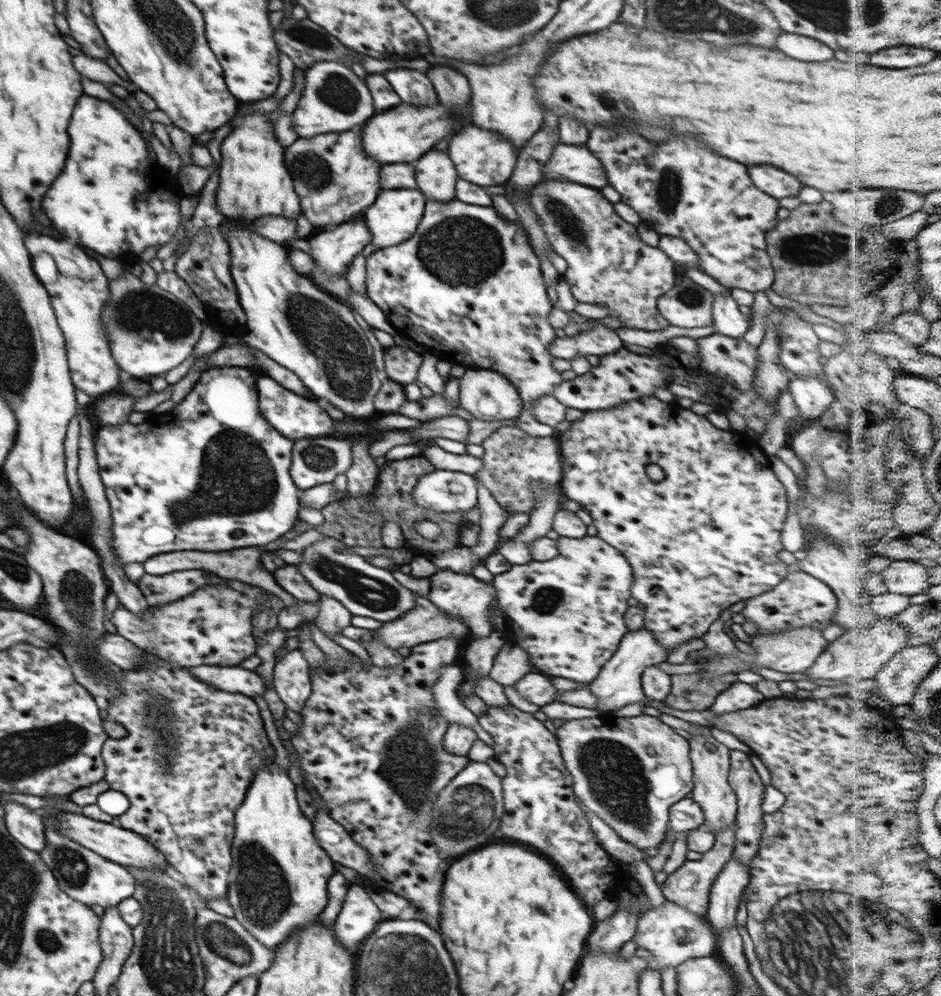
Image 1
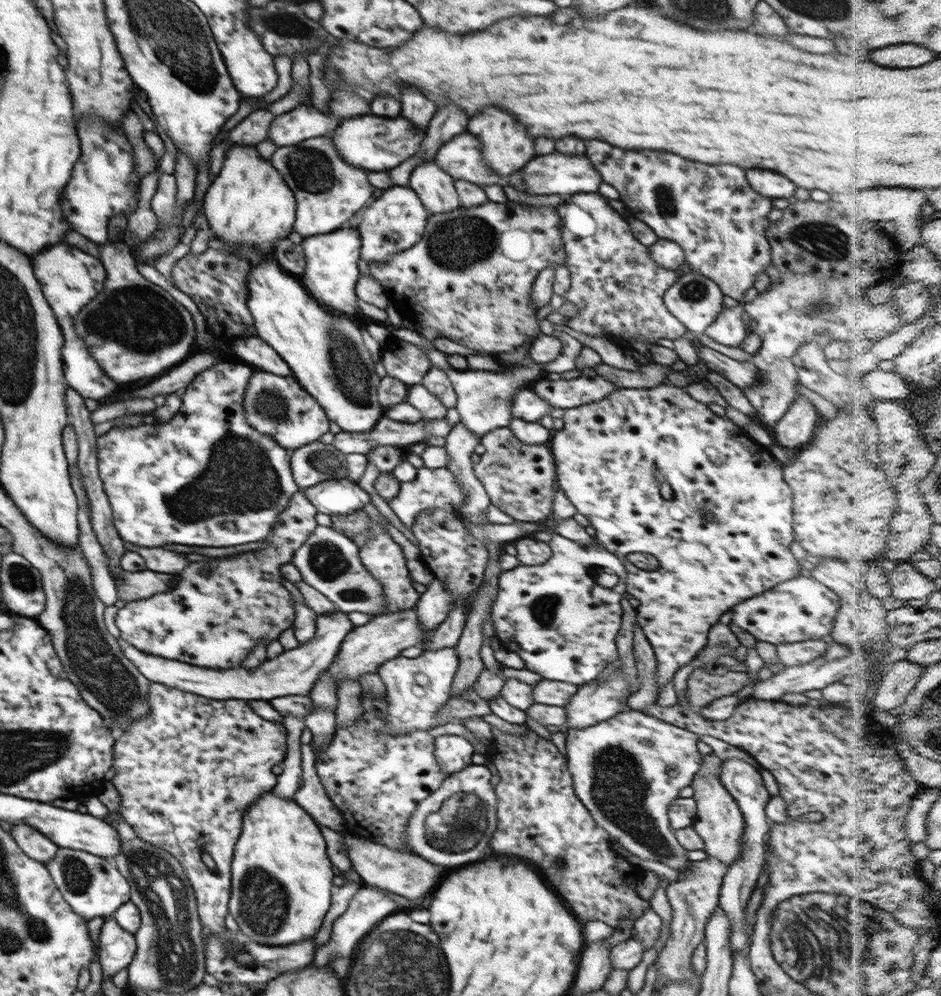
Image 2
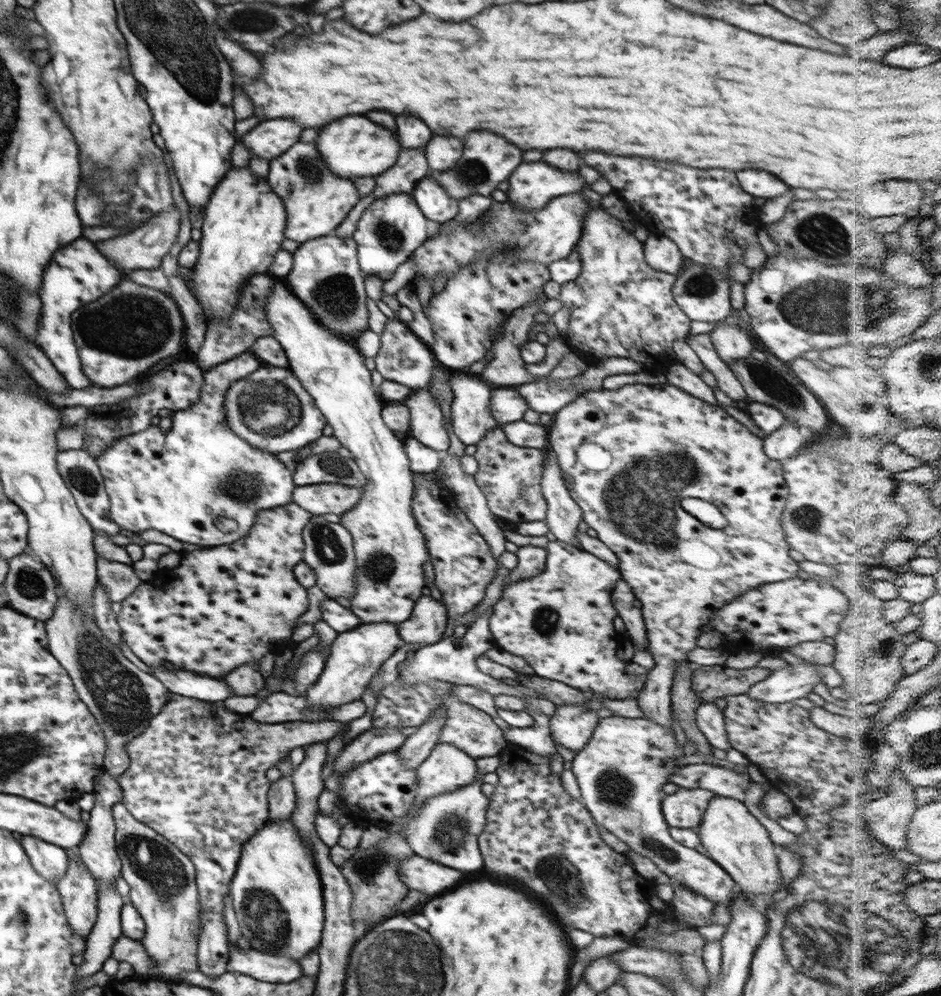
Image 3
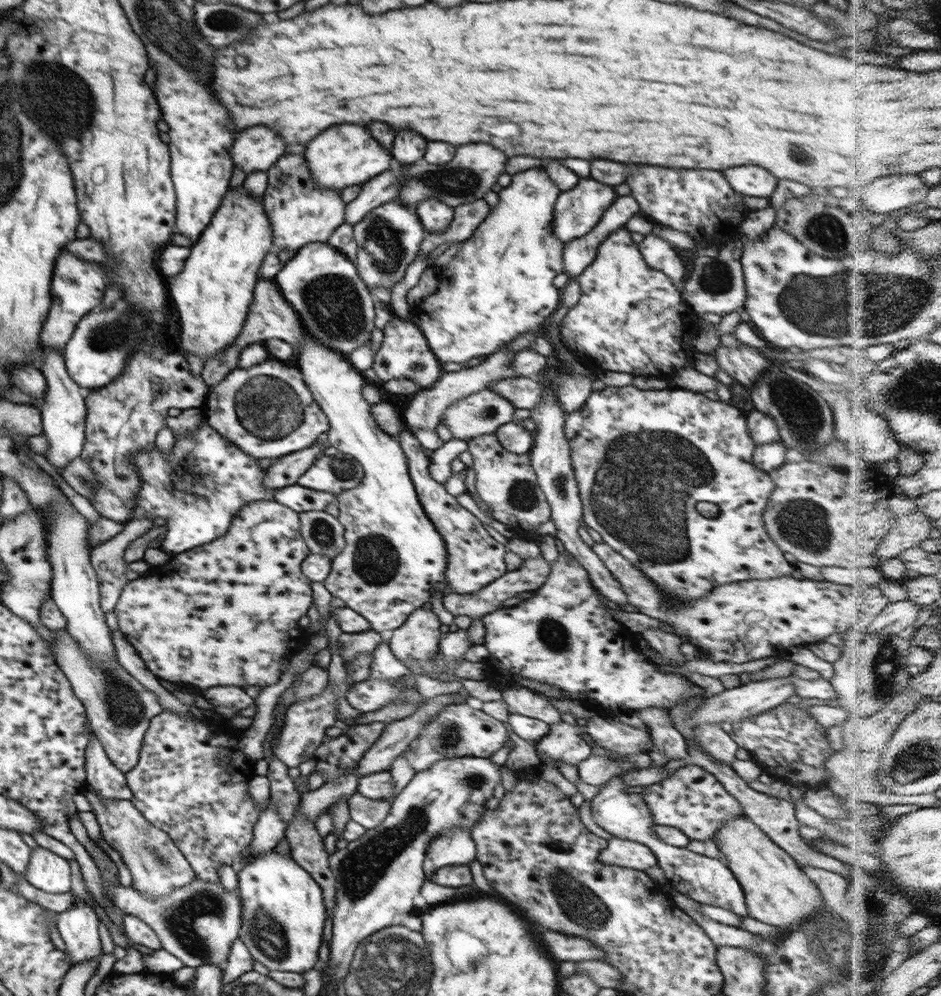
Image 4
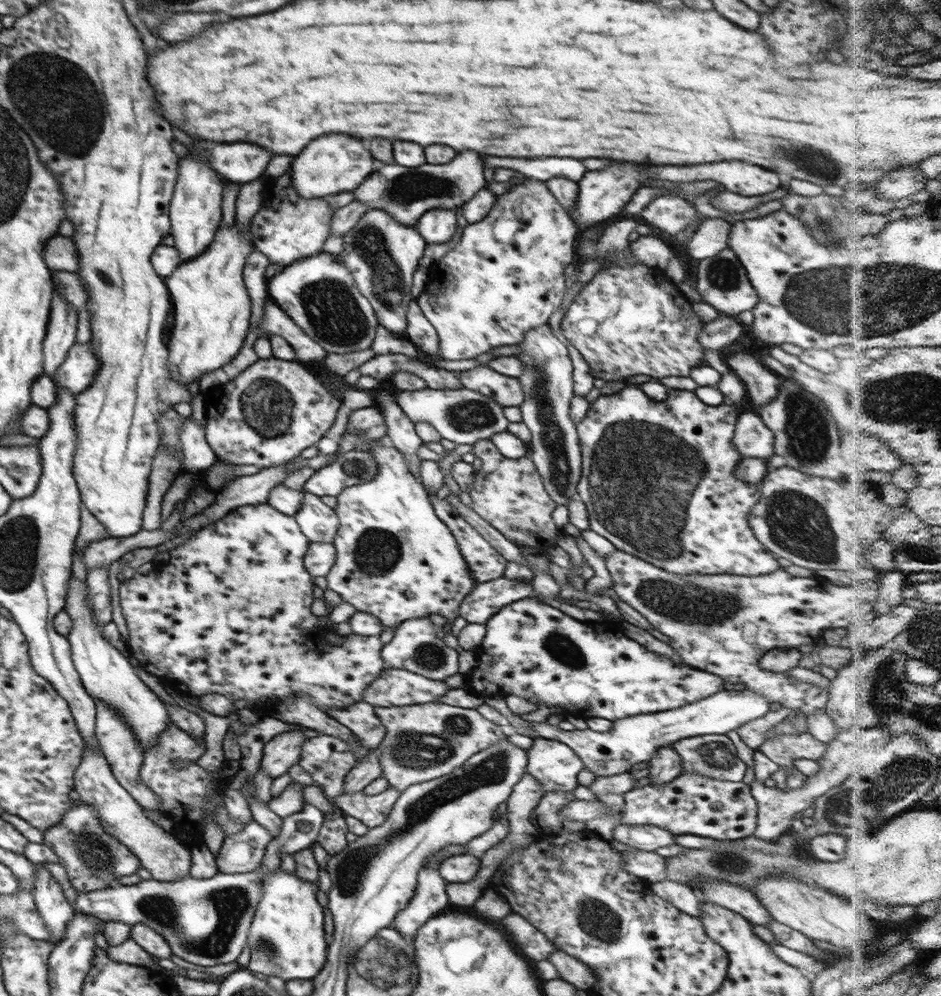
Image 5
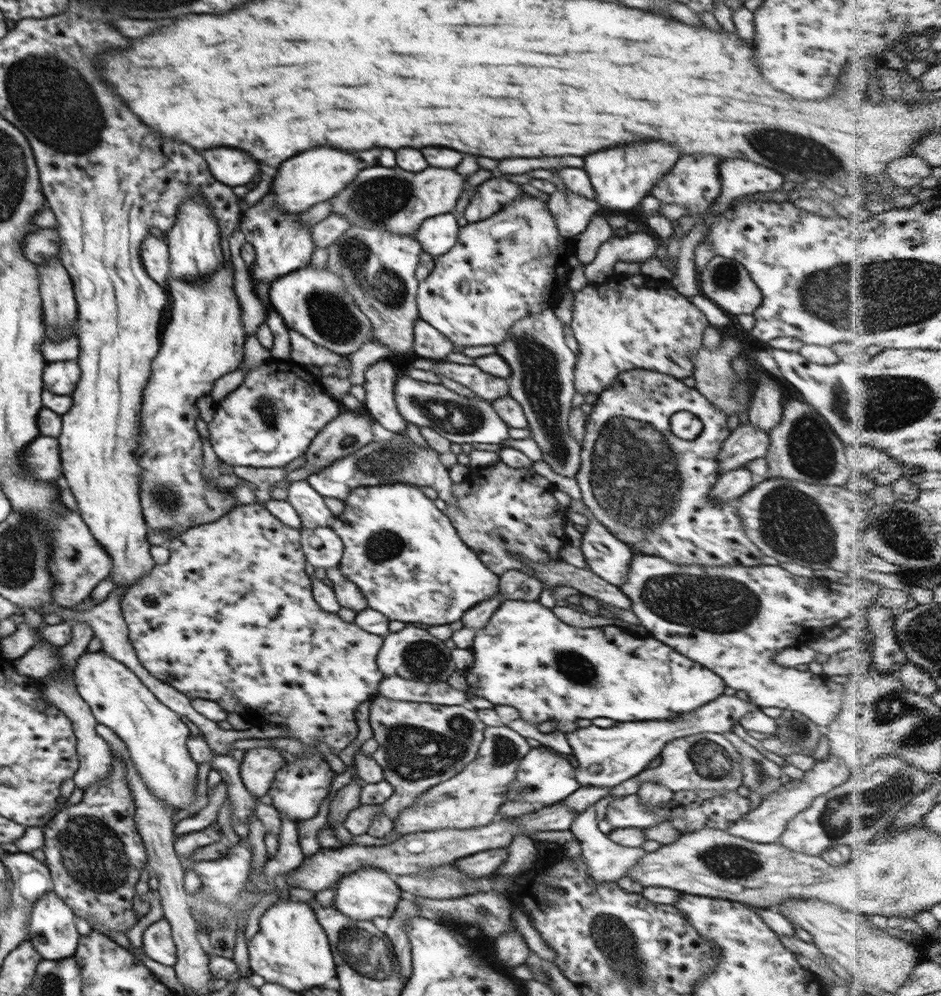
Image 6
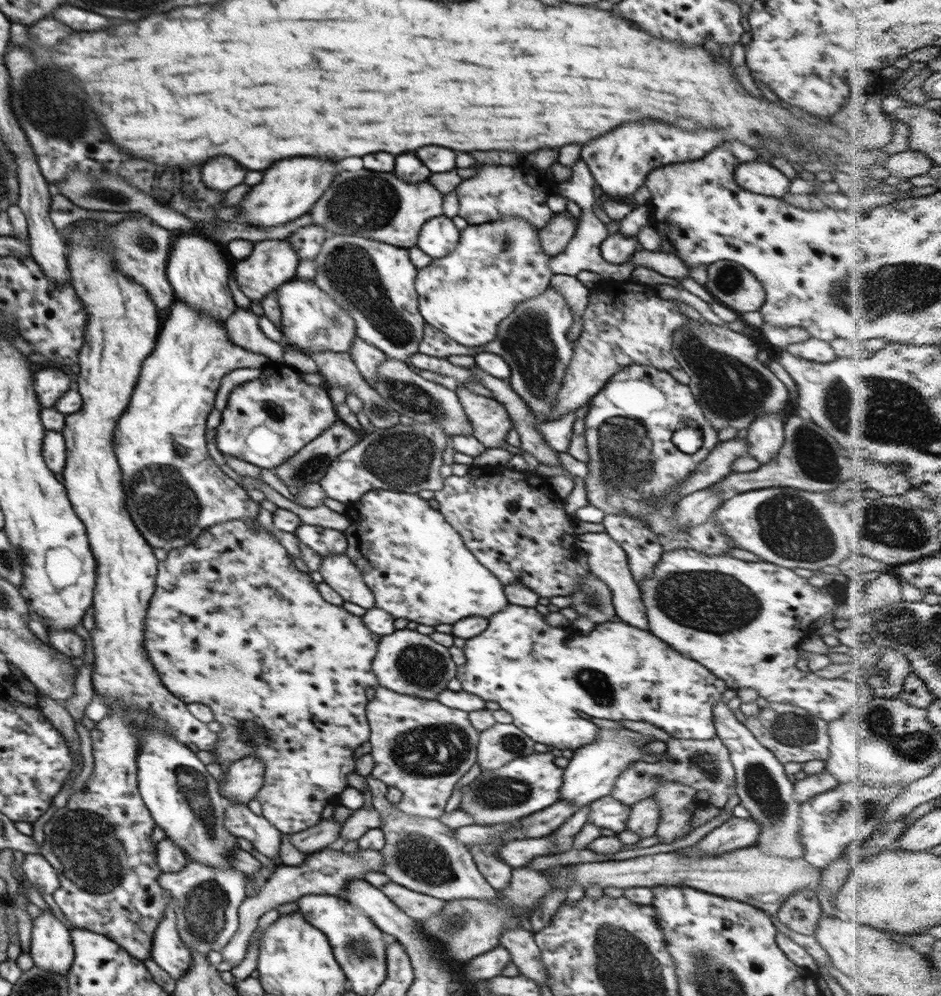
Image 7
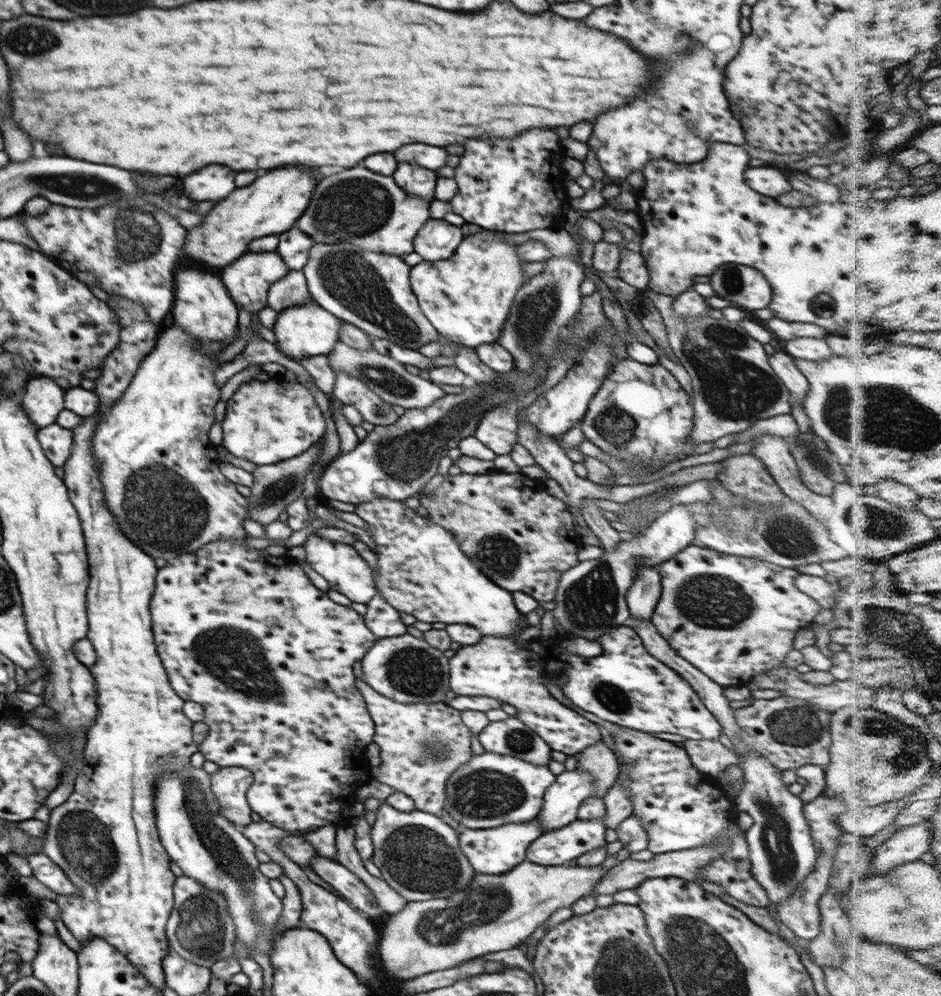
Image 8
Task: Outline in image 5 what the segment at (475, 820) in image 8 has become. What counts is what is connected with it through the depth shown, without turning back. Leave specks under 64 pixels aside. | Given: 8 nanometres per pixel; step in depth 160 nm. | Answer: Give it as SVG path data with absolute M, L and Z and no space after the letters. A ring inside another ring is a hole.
M536 737L533 739L533 745L527 750L527 773L539 782L544 794L555 790L573 791L579 785L576 776L584 768L580 757L567 744L557 740Z

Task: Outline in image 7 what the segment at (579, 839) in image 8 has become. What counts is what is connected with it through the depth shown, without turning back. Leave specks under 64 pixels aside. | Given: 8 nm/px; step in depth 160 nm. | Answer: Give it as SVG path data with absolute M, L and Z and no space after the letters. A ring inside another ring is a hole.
M549 836L540 838L524 838L513 840L501 846L497 853L504 859L511 868L524 867L528 862L532 862L535 856L552 855L552 842Z

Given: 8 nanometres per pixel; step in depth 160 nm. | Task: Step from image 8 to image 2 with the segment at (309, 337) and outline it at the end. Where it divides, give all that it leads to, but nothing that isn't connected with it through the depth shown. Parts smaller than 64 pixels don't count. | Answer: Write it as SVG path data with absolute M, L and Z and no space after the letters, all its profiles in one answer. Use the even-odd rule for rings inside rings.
M342 226L328 234L305 237L301 245L306 266L299 278L309 294L321 305L335 313L348 317L361 314L355 291L358 277L361 274L358 269L358 260L361 257L361 240L358 229Z

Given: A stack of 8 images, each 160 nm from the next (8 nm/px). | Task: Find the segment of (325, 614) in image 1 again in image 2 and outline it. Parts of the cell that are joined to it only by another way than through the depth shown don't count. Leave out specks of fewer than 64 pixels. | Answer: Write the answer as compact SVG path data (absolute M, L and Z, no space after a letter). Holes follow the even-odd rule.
M344 612L332 615L320 615L316 620L316 631L313 639L305 645L284 650L272 659L267 659L258 668L244 669L242 666L234 669L210 669L186 664L180 661L168 660L162 657L143 653L134 648L127 640L119 638L124 656L136 665L136 668L151 682L160 682L184 692L193 692L214 700L244 699L272 700L274 697L288 695L308 695L314 688L319 674L334 662L340 650L343 638L353 630L353 624Z

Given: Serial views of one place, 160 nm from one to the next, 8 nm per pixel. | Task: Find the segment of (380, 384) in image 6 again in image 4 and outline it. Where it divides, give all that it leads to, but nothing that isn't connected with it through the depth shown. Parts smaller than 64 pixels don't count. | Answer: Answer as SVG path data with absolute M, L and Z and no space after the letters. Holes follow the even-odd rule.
M402 429L396 437L407 456L409 473L414 483L420 506L424 508L424 514L434 524L434 528L443 536L446 544L446 582L450 585L452 593L469 595L481 591L493 580L506 574L507 567L504 556L505 546L499 544L484 529L483 524L474 514L462 508L456 498L448 494L443 484L436 483L429 475L429 458L426 456L423 446L415 437L415 434Z

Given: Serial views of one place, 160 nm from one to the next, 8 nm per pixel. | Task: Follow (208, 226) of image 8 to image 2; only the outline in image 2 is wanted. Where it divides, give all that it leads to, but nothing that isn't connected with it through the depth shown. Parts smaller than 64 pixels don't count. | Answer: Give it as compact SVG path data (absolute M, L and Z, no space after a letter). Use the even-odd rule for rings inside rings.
M356 116L341 122L330 136L339 155L348 164L368 171L384 171L408 160L420 146L424 134L416 130L406 118L378 118L378 116Z

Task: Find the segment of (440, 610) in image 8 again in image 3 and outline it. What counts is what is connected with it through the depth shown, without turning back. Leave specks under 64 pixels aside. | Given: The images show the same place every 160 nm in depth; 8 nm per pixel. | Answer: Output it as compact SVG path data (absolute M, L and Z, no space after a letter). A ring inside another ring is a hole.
M272 276L273 290L267 298L267 303L265 306L265 313L267 314L267 319L273 328L273 333L271 334L274 339L276 339L282 348L285 350L286 356L289 360L288 368L298 377L298 380L301 382L301 385L308 391L308 394L313 398L316 408L323 414L327 420L327 424L332 426L332 436L338 440L341 446L347 448L352 454L352 458L358 464L362 474L368 480L366 486L362 487L362 498L358 500L358 504L348 510L346 514L342 514L339 524L348 530L348 533L352 535L354 553L356 556L356 565L358 568L354 571L354 578L356 581L355 591L351 596L350 608L353 614L358 616L358 619L361 623L371 624L371 623L388 623L389 625L400 625L402 622L408 621L412 615L414 605L416 601L422 596L422 590L426 586L424 581L424 563L430 561L430 554L428 554L428 548L426 548L426 537L418 530L418 524L414 520L414 514L412 514L412 500L414 495L414 472L411 470L409 465L409 460L406 454L406 442L402 441L400 437L397 436L393 430L390 430L384 424L383 418L381 417L381 410L383 409L384 401L377 396L375 390L372 386L372 377L370 375L370 370L366 367L364 363L365 357L361 355L361 352L357 349L356 341L350 338L343 338L339 336L338 333L332 332L327 328L324 328L324 325L320 326L320 322L315 319L313 314L306 308L306 305L285 285L285 282L282 278L276 278Z

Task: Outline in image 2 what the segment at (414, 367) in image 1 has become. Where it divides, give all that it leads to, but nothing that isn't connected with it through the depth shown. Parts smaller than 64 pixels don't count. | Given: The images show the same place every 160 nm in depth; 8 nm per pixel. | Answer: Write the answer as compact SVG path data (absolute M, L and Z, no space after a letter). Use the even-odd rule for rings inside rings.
M392 333L382 344L381 362L387 375L407 385L421 384L430 370L428 355Z

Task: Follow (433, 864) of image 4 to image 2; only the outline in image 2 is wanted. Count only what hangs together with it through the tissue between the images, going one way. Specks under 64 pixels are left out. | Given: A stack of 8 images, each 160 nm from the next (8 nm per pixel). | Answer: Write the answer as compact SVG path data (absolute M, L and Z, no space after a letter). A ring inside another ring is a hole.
M486 765L466 767L446 777L442 784L417 804L405 828L405 837L415 854L447 868L464 867L486 858L489 840L497 827L497 798Z

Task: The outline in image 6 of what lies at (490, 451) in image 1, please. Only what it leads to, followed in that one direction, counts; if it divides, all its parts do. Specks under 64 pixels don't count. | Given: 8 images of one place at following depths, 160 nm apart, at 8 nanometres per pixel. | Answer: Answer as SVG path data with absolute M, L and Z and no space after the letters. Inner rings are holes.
M499 460L491 467L473 467L465 480L452 483L452 495L456 506L446 508L446 517L452 522L462 542L476 553L484 566L494 574L500 577L508 570L519 570L535 576L535 572L516 557L522 557L530 563L556 565L563 562L560 550L569 545L569 538L564 533L568 510L560 510L558 501L554 497L555 490L552 482L543 478L531 467L510 468Z

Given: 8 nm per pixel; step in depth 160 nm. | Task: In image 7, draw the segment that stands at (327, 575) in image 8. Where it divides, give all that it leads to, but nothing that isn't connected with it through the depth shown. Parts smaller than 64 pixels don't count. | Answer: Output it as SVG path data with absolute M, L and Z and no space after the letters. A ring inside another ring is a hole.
M345 554L322 558L317 571L323 576L323 582L338 592L344 601L365 609L376 606L375 596L364 582L362 573Z

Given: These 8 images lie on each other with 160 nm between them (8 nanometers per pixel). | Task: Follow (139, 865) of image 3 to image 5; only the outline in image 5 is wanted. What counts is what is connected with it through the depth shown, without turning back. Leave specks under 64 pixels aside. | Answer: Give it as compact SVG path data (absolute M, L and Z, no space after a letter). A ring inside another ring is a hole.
M86 747L84 751L84 758L75 770L74 776L74 789L79 794L79 800L83 803L89 804L99 812L99 821L105 828L105 831L116 837L122 844L125 844L139 859L142 866L144 875L157 881L170 881L180 880L189 876L189 870L192 866L193 856L191 849L184 845L175 835L174 832L166 832L158 824L150 820L143 812L141 807L130 796L130 793L117 781L117 778L112 772L111 766L108 764L104 757L103 750L91 749Z

